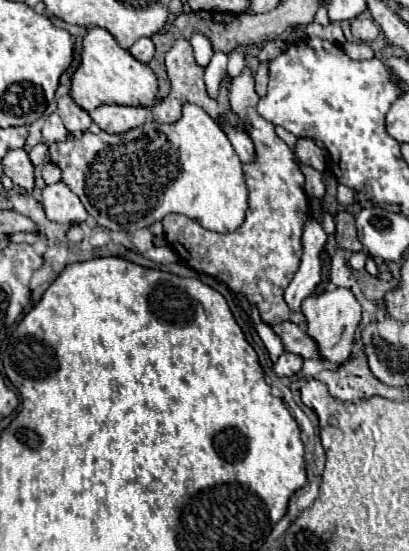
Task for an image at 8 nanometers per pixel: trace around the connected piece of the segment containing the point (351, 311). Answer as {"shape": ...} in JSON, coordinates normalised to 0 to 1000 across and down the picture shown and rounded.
{"shape":[[[834,521],[814,528],[795,528],[785,535],[756,535],[736,550],[736,564],[751,575],[751,604],[775,619],[790,652],[824,662],[844,659],[863,633],[868,601],[883,586],[883,554],[868,543],[868,535],[853,525],[834,525]]]}

